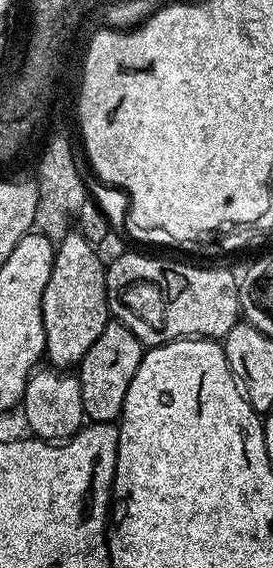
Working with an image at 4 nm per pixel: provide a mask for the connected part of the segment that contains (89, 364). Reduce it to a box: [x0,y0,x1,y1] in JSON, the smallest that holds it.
[76,322,144,422]

